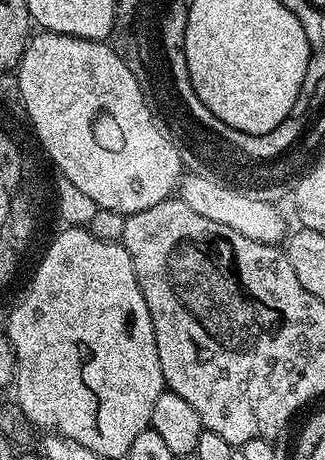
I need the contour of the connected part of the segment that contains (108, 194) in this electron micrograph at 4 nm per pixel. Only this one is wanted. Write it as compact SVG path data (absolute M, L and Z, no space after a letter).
M39 31L39 41L34 41L31 44L31 49L26 49L25 51L23 93L26 105L31 105L31 114L33 114L35 125L39 125L41 143L47 145L50 153L55 153L57 167L65 171L66 177L71 177L73 187L78 187L79 190L85 191L85 195L89 195L89 199L93 199L93 203L97 203L102 209L130 215L137 211L145 211L145 207L153 207L153 203L161 203L168 200L178 190L185 168L178 155L177 148L155 125L154 117L146 105L137 79L134 78L133 72L126 65L122 52L116 51L110 44L102 41L81 39L73 35Z

